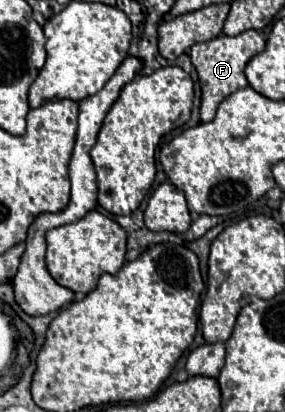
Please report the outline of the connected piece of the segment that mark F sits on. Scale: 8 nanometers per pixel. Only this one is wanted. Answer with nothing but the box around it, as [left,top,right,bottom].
[191,30,265,122]

